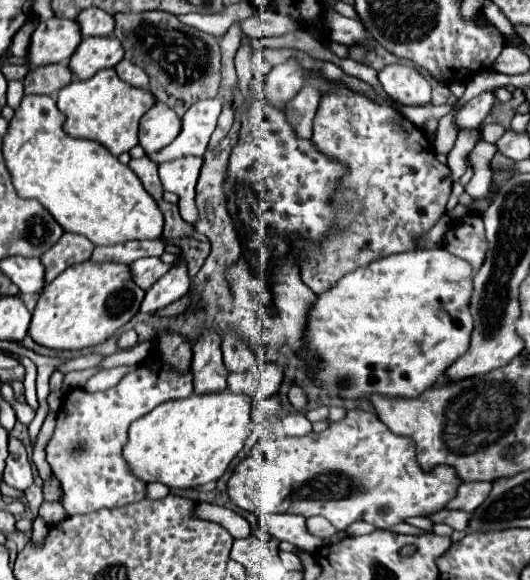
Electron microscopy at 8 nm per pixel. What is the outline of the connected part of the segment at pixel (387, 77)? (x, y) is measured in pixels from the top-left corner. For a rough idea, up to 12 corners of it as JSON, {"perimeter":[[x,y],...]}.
{"perimeter":[[386,65],[378,79],[404,105],[430,103],[430,83],[410,65]]}

